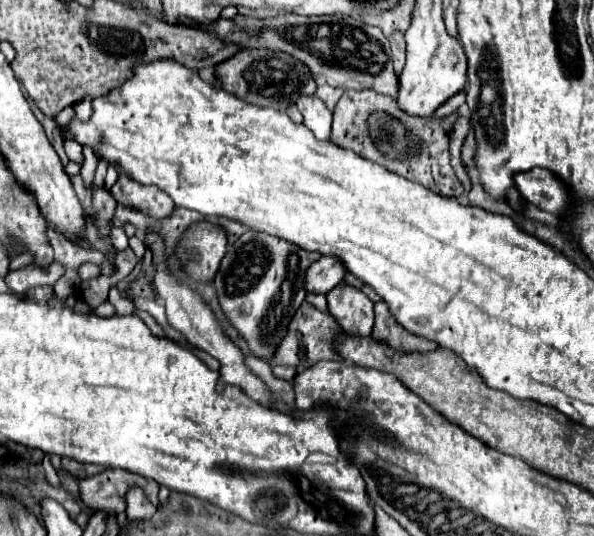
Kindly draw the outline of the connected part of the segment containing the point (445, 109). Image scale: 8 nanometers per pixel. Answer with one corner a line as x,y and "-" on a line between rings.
465,90
457,92
457,94
455,94
455,96
451,96
451,98
449,98
445,104
441,104
441,106
435,110
433,118
441,120
441,118
447,118
447,116
451,116
453,112
457,112
457,108
459,108
463,102
465,102

